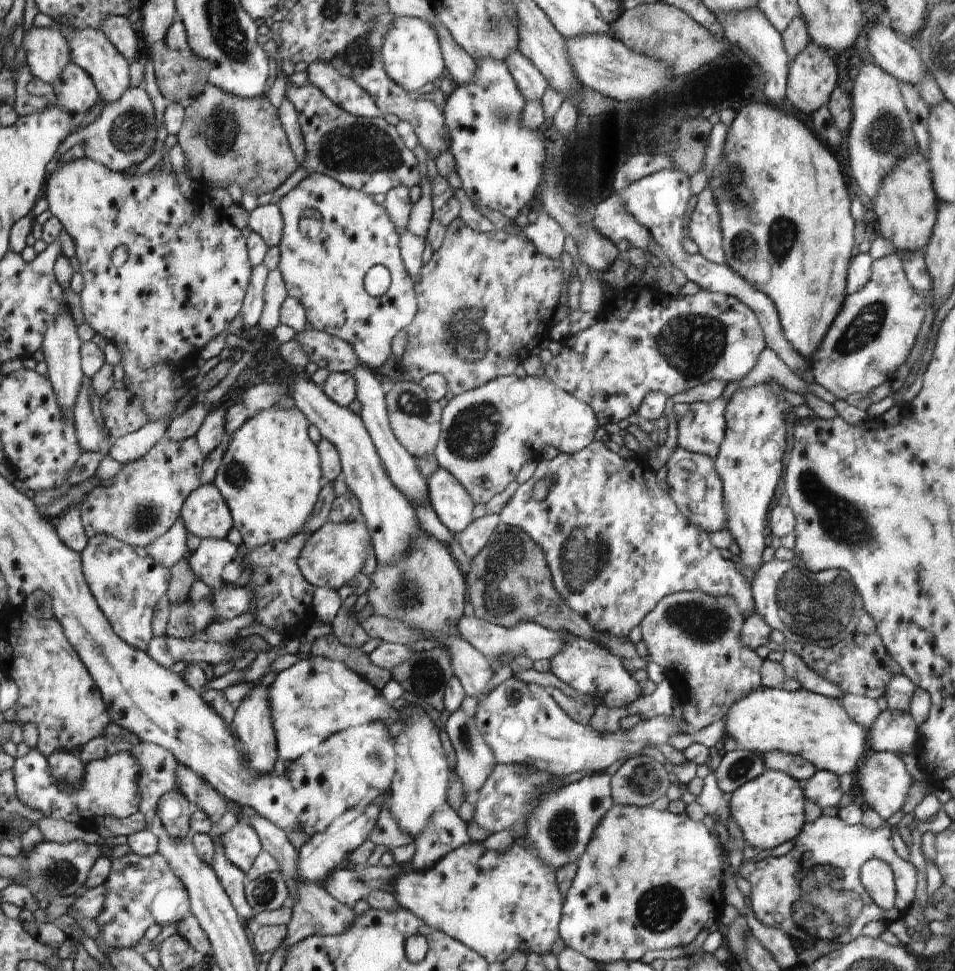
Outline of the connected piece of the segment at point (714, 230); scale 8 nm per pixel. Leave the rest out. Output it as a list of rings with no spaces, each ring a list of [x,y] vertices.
[[[709,184],[696,195],[696,198],[698,202],[690,214],[689,237],[696,242],[698,253],[708,262],[723,265],[726,259],[723,251],[720,213]]]

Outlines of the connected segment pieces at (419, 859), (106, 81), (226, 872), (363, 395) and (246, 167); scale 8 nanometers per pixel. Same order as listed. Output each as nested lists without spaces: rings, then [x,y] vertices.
[[[448,805],[434,813],[424,832],[413,838],[416,847],[411,859],[414,871],[425,872],[455,848],[472,842],[467,823]]]
[[[60,25],[59,28],[68,40],[72,52],[70,63],[80,65],[90,75],[94,86],[98,89],[100,100],[105,100],[107,103],[120,100],[130,89],[130,62],[125,55],[109,41],[100,27],[64,30],[65,26]]]
[[[214,837],[214,842],[215,853],[212,867],[217,877],[221,879],[222,886],[232,900],[237,913],[241,914],[242,918],[248,922],[254,917],[254,914],[245,897],[246,875],[240,868],[234,866],[233,862],[229,861],[224,852],[224,843],[221,842],[221,837]]]
[[[359,364],[356,367],[353,377],[355,378],[357,386],[357,399],[361,404],[360,415],[362,422],[365,423],[369,434],[372,436],[377,453],[380,455],[381,462],[384,464],[385,470],[388,472],[393,485],[397,487],[406,498],[410,498],[410,500],[414,500],[414,502],[418,504],[426,501],[429,502],[427,478],[420,475],[420,471],[414,461],[415,458],[396,440],[392,432],[388,420],[387,404],[385,402],[387,388],[384,384],[380,383],[379,376],[364,364]]]
[[[206,83],[198,96],[185,103],[184,124],[176,138],[184,152],[191,177],[199,178],[205,186],[215,184],[222,188],[236,182],[243,192],[250,190],[259,197],[261,194],[274,192],[299,167],[297,160],[294,160],[293,150],[290,150],[291,146],[288,146],[287,134],[285,128],[282,128],[279,110],[270,104],[268,97],[242,98]]]

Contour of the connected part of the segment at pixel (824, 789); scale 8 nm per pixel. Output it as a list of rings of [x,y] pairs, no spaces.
[[[816,771],[812,778],[803,782],[805,798],[823,808],[838,808],[842,792],[838,775],[830,771]]]

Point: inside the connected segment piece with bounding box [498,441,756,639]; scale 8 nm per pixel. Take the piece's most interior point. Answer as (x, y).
(615, 543)

